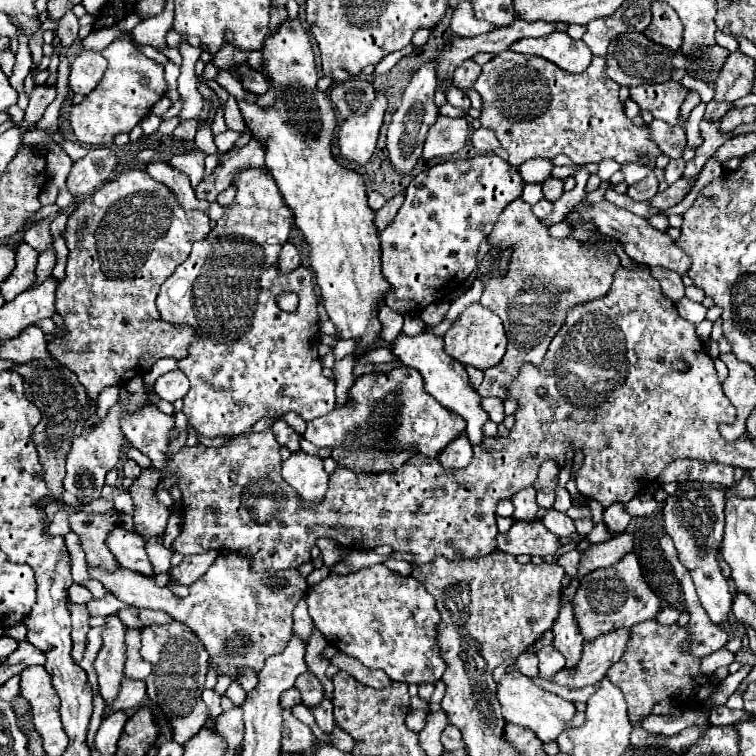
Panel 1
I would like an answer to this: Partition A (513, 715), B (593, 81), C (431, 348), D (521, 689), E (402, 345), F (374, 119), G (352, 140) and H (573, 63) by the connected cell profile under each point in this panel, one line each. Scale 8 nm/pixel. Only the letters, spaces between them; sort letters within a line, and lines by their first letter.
A D
B
C E
F G
H

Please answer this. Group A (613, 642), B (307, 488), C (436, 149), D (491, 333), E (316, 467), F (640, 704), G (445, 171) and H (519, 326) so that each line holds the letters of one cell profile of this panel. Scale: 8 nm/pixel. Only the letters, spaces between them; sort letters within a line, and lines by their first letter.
A
B E
C
D
F
G
H

